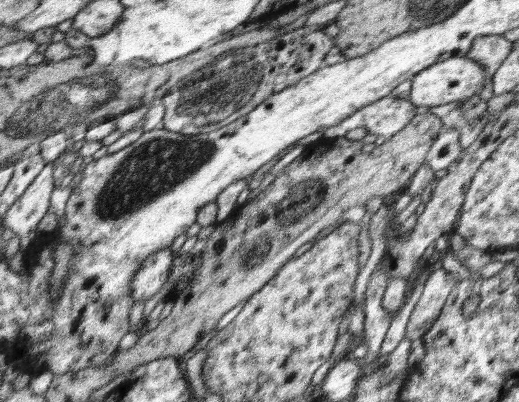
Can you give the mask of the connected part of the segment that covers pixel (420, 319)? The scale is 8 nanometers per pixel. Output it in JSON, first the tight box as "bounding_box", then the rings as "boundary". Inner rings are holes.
{"bounding_box":[404,268,456,340],"boundary":[[[444,268],[431,270],[423,286],[423,292],[407,323],[404,338],[415,340],[422,337],[441,312],[441,305],[447,300],[456,281],[454,273]]]}

